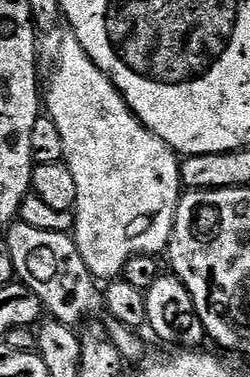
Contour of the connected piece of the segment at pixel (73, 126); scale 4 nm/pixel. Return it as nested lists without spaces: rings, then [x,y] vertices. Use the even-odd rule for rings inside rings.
[[[71,33],[62,34],[56,40],[57,52],[54,53],[53,72],[49,75],[49,80],[43,83],[43,107],[50,119],[55,121],[59,128],[59,133],[63,137],[64,162],[71,169],[71,177],[75,177],[75,193],[77,194],[77,205],[73,211],[73,230],[71,232],[79,253],[87,265],[87,269],[92,273],[94,279],[98,281],[112,281],[124,272],[127,261],[131,261],[140,255],[160,256],[169,246],[169,238],[173,232],[173,222],[177,212],[177,202],[181,200],[183,188],[181,186],[181,165],[176,151],[172,151],[162,139],[155,137],[141,124],[135,117],[135,113],[125,104],[125,98],[115,89],[115,85],[103,74],[98,67],[87,57],[83,45]]]

